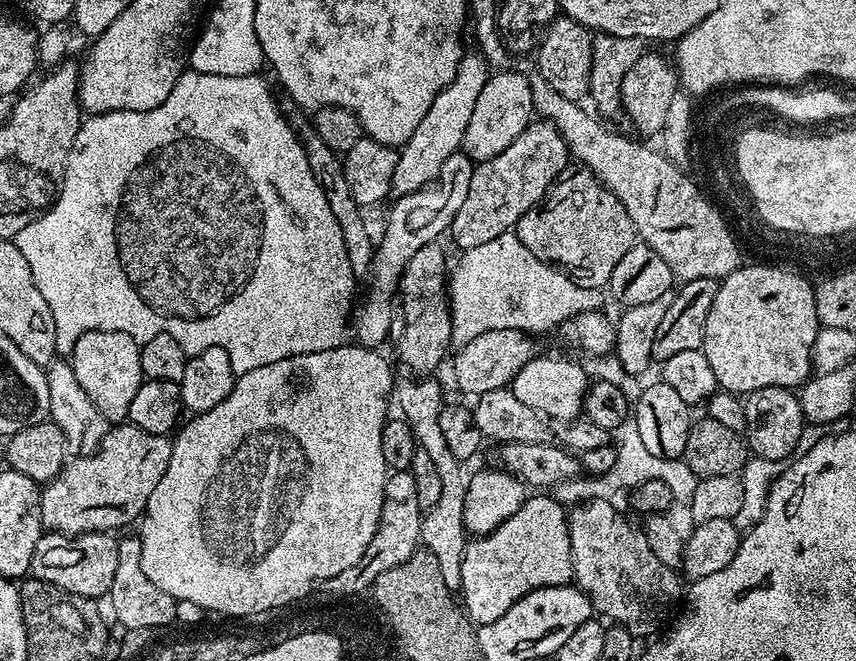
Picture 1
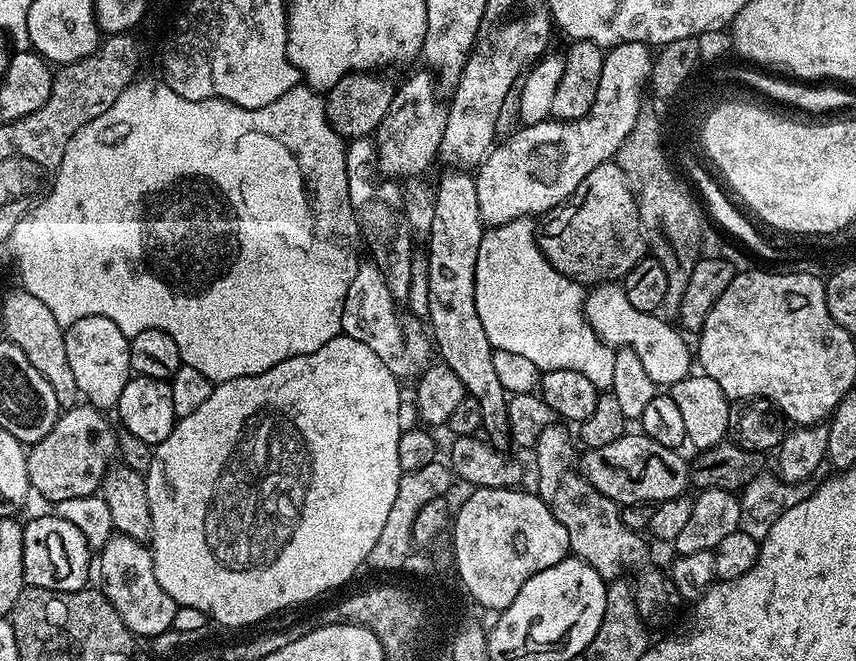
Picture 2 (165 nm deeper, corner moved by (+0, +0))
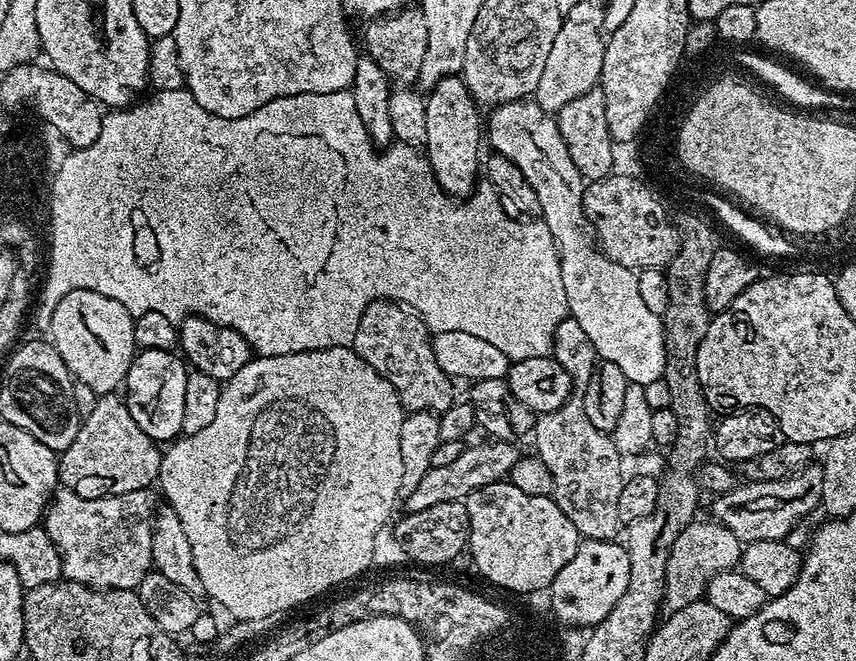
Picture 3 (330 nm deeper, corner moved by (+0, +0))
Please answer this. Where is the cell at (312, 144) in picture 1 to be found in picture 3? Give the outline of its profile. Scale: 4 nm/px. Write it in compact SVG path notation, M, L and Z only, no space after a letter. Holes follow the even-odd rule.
M375 300L366 306L350 347L394 389L405 413L439 414L453 404L453 381L434 362L430 333L409 309L391 300Z

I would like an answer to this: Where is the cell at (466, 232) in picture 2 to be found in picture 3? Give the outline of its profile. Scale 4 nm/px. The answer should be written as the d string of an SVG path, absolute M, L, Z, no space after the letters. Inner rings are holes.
M459 75L455 76L443 76L439 82L430 89L427 93L424 109L426 110L426 142L423 146L423 151L426 153L428 161L430 162L430 170L434 174L434 178L438 182L438 186L443 190L445 194L453 198L463 198L466 196L471 196L477 183L478 177L476 175L481 175L482 172L482 156L480 160L480 140L482 144L482 116L480 116L476 111L478 111L478 106L476 102L472 99L472 95L468 92L468 87L464 85L463 79Z

